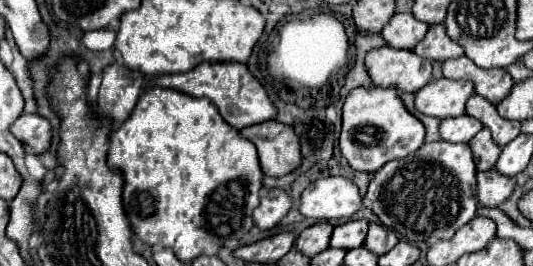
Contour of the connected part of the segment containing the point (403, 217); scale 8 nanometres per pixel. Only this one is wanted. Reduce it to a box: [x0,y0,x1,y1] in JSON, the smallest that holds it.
[365,143,475,243]

